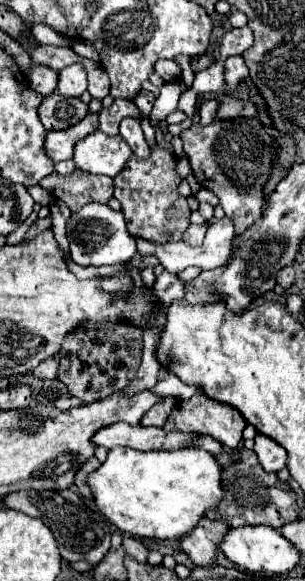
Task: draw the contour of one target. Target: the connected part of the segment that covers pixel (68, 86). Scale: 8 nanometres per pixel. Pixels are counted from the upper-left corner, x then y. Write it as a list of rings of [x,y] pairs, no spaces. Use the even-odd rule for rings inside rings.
[[[77,62],[77,64],[65,66],[65,68],[59,72],[57,90],[59,90],[59,94],[63,94],[63,96],[79,98],[79,96],[87,90],[87,74],[85,74],[83,64]]]

